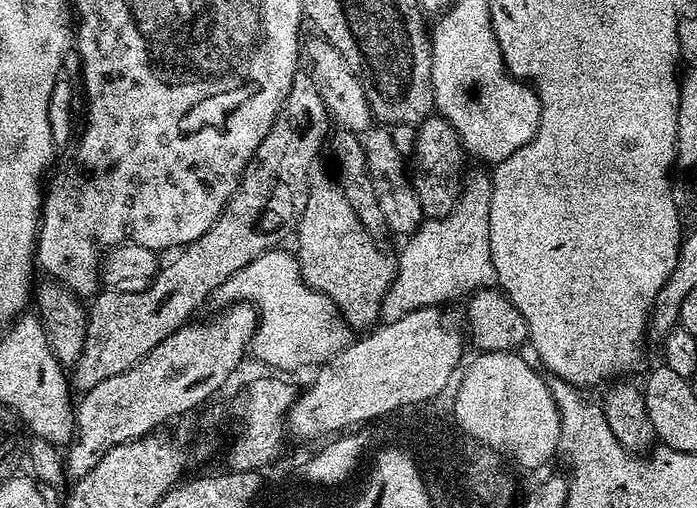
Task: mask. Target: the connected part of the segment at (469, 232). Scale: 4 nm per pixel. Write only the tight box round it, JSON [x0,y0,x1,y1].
[380,167,496,321]

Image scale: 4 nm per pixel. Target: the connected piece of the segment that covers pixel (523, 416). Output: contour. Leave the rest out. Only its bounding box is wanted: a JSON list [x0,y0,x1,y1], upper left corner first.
[451,351,560,468]

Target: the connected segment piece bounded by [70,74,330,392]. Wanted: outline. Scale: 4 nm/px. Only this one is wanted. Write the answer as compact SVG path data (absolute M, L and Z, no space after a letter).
M298 74L292 79L288 97L276 113L276 120L269 132L262 138L261 145L255 153L248 157L248 165L239 175L239 184L228 205L222 210L220 217L194 242L185 244L175 253L172 261L165 263L152 279L152 285L142 292L130 293L105 289L99 291L89 305L86 320L86 332L83 348L75 359L75 370L70 378L73 387L80 392L92 389L106 378L122 374L137 364L158 342L162 342L170 334L174 334L193 319L192 316L210 297L216 293L238 270L250 266L254 258L279 249L284 239L293 235L294 229L302 218L302 210L306 210L308 185L313 175L312 163L320 156L320 147L325 147L329 139L328 124L330 113L322 102L322 94L317 90L311 75Z

